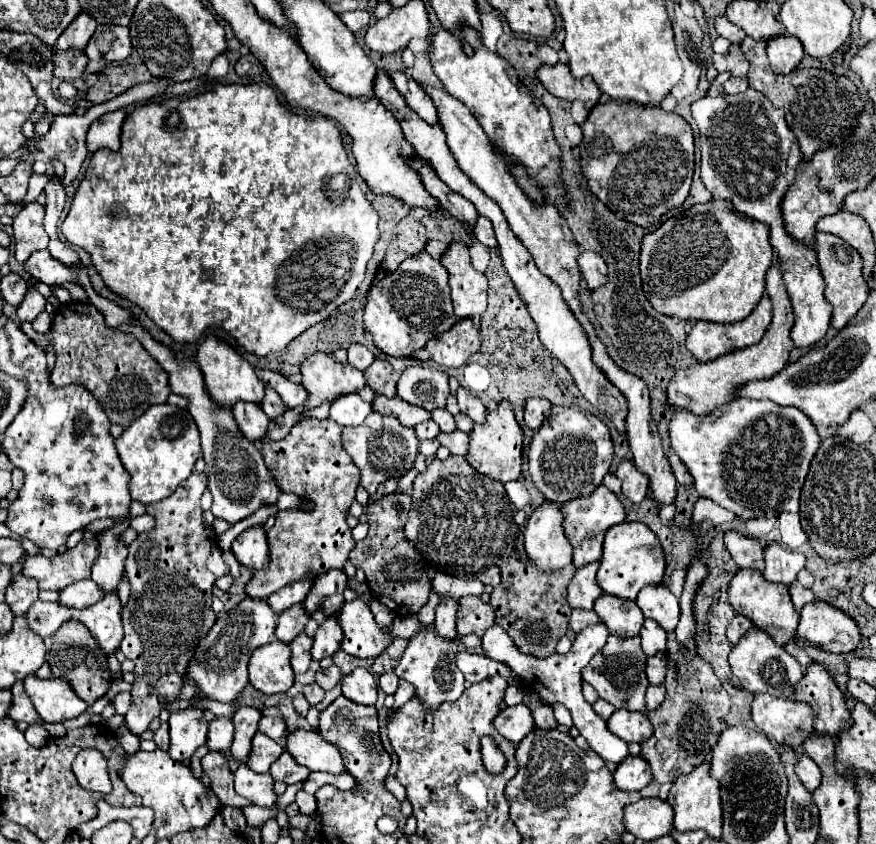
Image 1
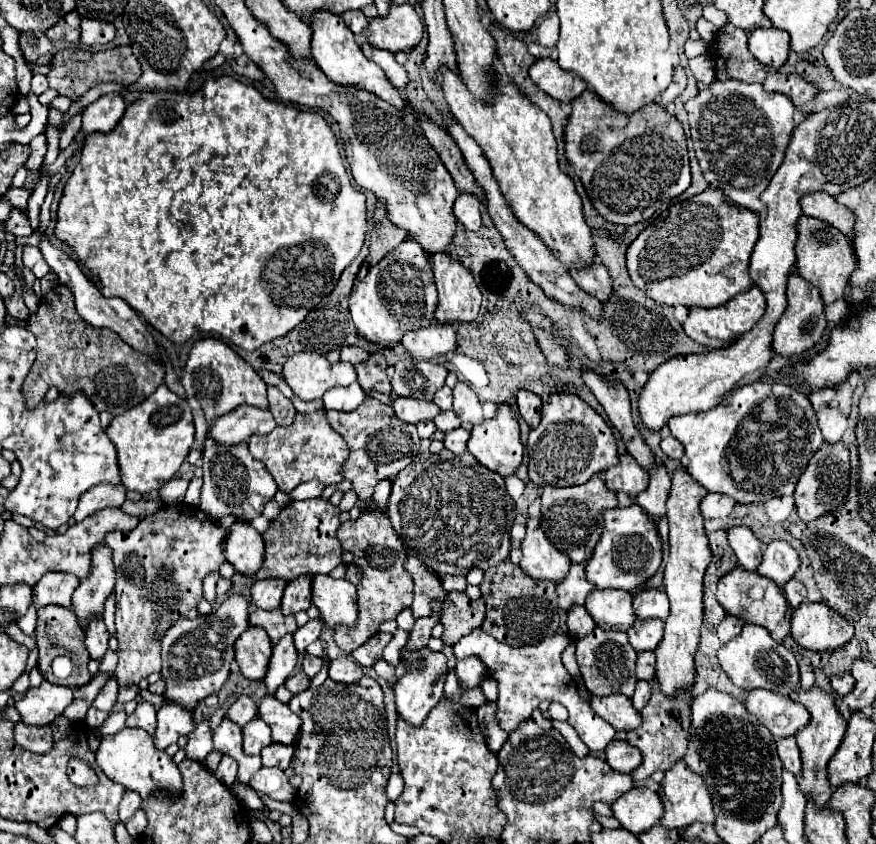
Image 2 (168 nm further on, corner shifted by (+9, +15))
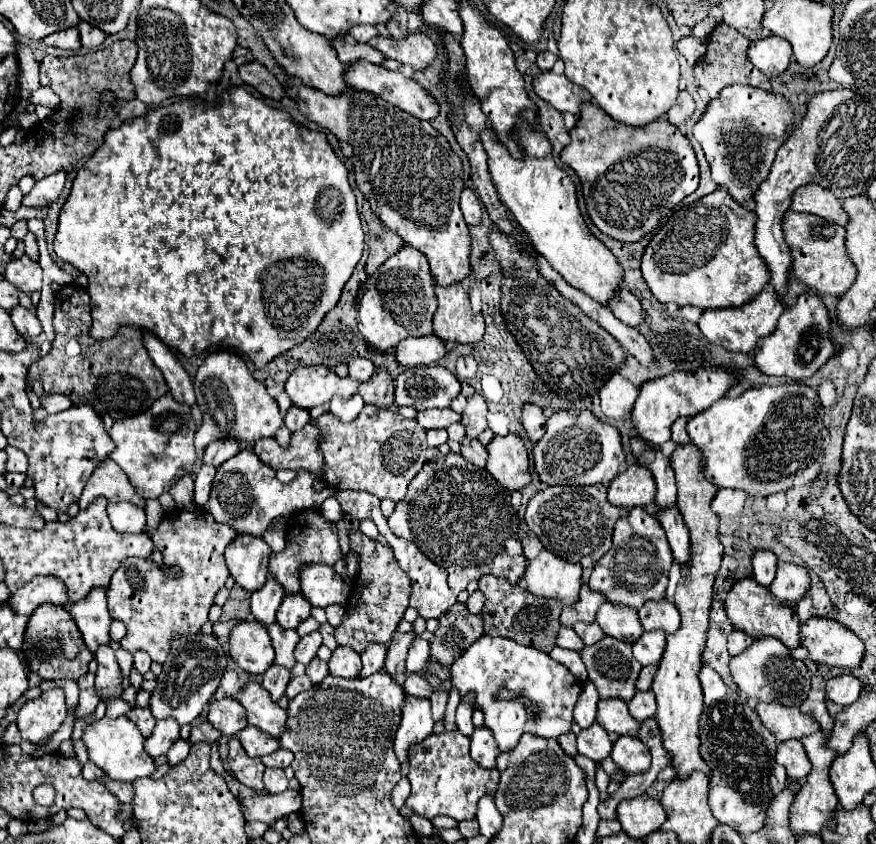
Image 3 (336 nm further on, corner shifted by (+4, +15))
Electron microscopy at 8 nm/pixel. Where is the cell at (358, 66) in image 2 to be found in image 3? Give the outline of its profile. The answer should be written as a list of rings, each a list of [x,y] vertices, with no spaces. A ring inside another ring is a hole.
[[[355,61],[351,65],[345,67],[345,73],[343,73],[343,79],[347,81],[349,87],[353,89],[359,89],[359,91],[367,91],[367,93],[373,93],[373,95],[379,95],[379,97],[385,97],[385,101],[401,107],[403,111],[419,117],[419,119],[433,119],[439,111],[435,99],[419,85],[415,83],[413,79],[407,79],[403,77],[399,71],[387,71],[385,67],[379,67],[379,65],[373,65],[369,61]]]

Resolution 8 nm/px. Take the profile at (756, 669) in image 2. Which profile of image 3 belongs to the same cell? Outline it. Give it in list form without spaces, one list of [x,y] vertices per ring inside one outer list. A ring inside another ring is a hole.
[[[757,637],[743,653],[731,657],[731,677],[745,697],[757,701],[777,699],[785,707],[799,707],[811,689],[805,663],[791,657],[791,651],[775,637]]]

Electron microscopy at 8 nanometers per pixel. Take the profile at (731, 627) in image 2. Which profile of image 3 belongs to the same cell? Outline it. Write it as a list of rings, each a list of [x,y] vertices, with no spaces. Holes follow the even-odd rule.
[[[733,629],[727,637],[727,647],[729,647],[729,655],[739,655],[743,649],[747,649],[747,645],[751,645],[753,637],[745,631]]]

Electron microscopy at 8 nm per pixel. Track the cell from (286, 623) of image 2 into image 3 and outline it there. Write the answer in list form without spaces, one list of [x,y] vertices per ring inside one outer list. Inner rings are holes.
[[[277,621],[267,625],[273,649],[275,649],[275,663],[283,665],[287,669],[291,669],[295,665],[295,657],[293,657],[293,649],[299,643],[299,633],[295,629],[283,629]]]

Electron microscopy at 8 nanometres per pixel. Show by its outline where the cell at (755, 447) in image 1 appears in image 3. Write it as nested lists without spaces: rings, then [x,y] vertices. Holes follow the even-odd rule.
[[[761,385],[739,397],[723,397],[691,417],[687,433],[703,455],[703,475],[719,489],[741,489],[751,497],[795,487],[795,479],[823,451],[825,409],[809,385]]]

